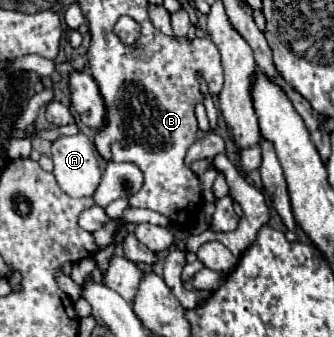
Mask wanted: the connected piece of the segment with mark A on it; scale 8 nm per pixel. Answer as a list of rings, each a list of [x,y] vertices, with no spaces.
[[[84,135],[58,137],[52,143],[54,177],[60,189],[70,197],[94,197],[102,169],[98,165],[98,153],[94,143]]]

